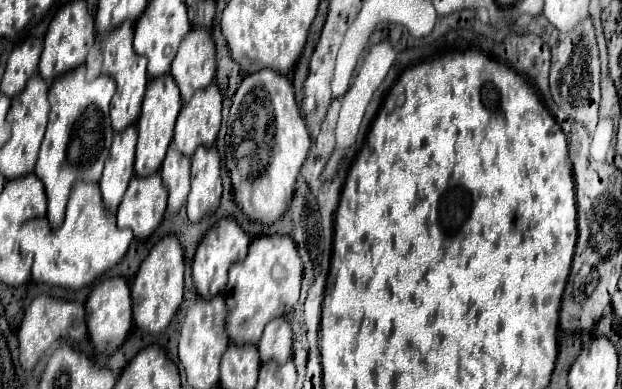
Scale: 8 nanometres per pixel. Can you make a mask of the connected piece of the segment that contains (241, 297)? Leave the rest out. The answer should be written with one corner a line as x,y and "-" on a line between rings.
278,234
256,238
250,244
248,258
230,266
230,272
228,272
224,300
226,300
226,308
228,308
226,334
228,334
230,342
236,346
258,344
264,326
278,316
286,316
294,308
294,304
298,302
298,294
300,294
300,282
302,282
302,260
300,260
300,254
296,250
294,240
290,236
278,236

